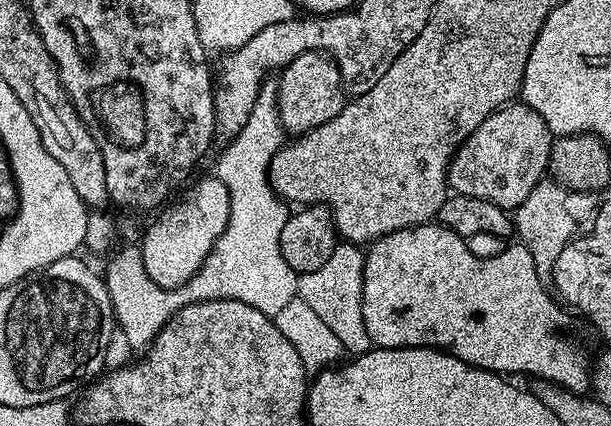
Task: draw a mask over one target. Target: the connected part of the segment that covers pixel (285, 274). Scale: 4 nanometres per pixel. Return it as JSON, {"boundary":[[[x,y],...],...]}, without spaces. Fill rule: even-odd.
{"boundary":[[[264,85],[245,124],[228,142],[231,143],[220,152],[215,162],[213,174],[221,180],[221,184],[225,184],[225,188],[229,188],[229,220],[199,271],[185,285],[178,286],[176,290],[166,290],[149,280],[143,252],[138,245],[124,245],[124,250],[115,250],[107,258],[112,257],[107,262],[105,281],[115,324],[121,332],[125,332],[125,340],[129,340],[132,351],[146,351],[172,315],[194,302],[222,298],[241,300],[241,304],[249,304],[257,308],[257,312],[273,316],[300,293],[300,279],[283,259],[279,243],[281,228],[285,228],[289,217],[289,206],[277,197],[271,181],[267,179],[269,164],[285,142],[274,85]]]}

